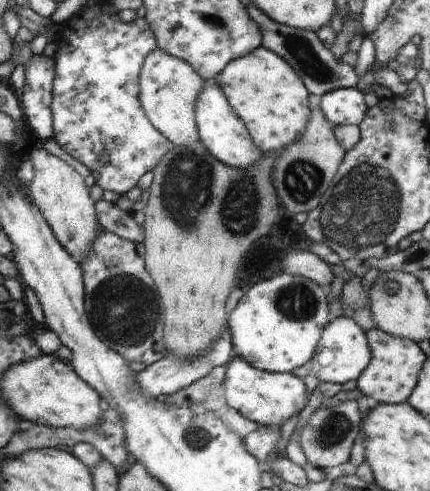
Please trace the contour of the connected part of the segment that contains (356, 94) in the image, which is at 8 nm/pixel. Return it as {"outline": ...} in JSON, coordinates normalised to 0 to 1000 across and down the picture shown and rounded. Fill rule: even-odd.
{"outline":[[[786,179],[753,189],[744,202],[744,222],[774,259],[837,255],[853,220],[847,191],[830,179]]]}

